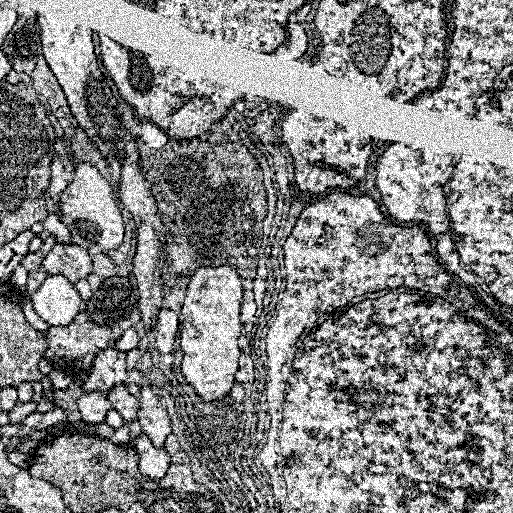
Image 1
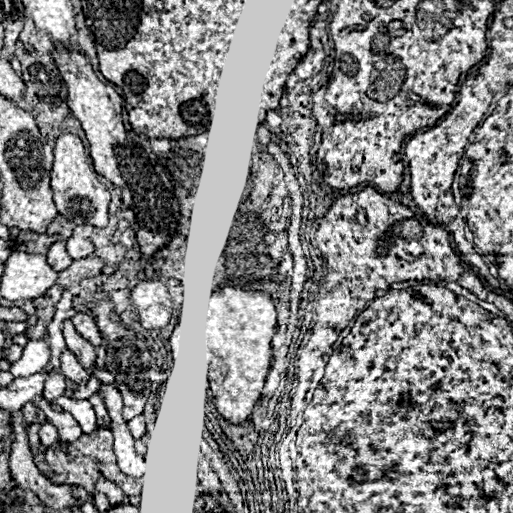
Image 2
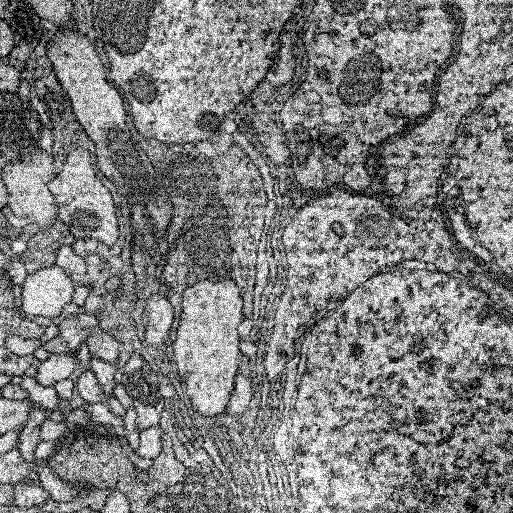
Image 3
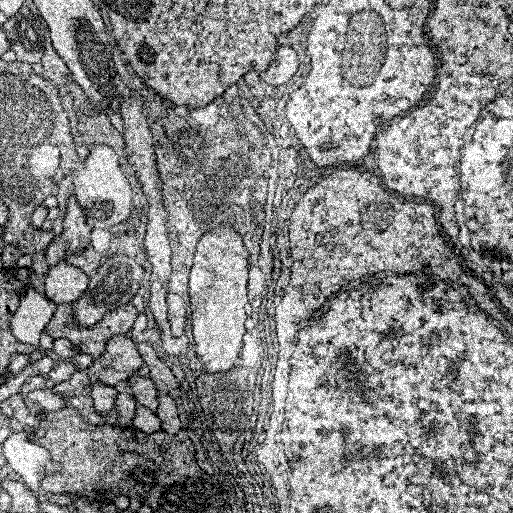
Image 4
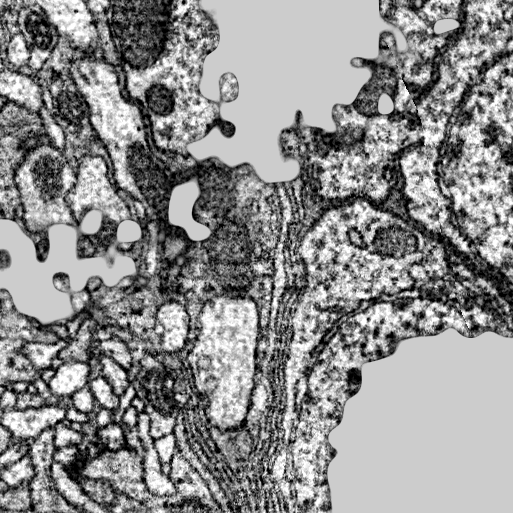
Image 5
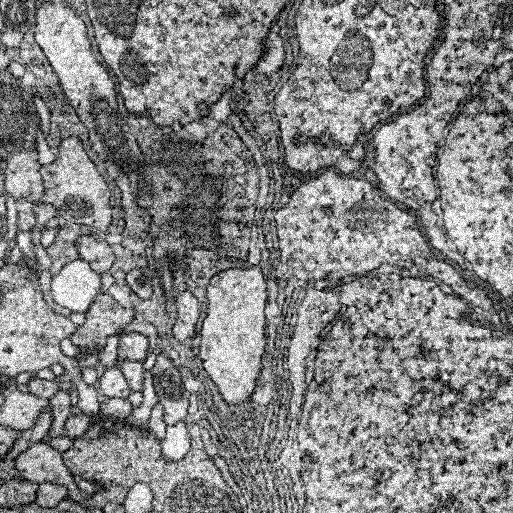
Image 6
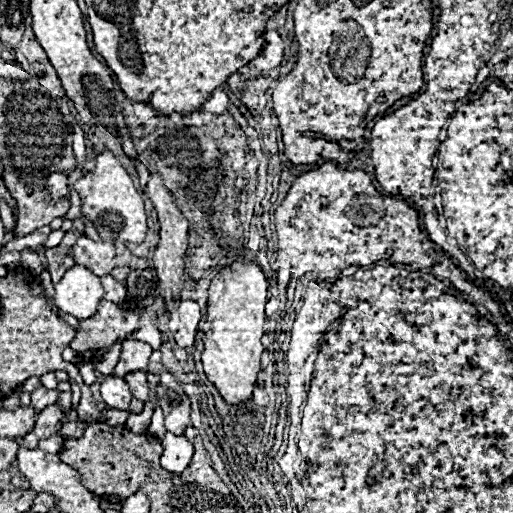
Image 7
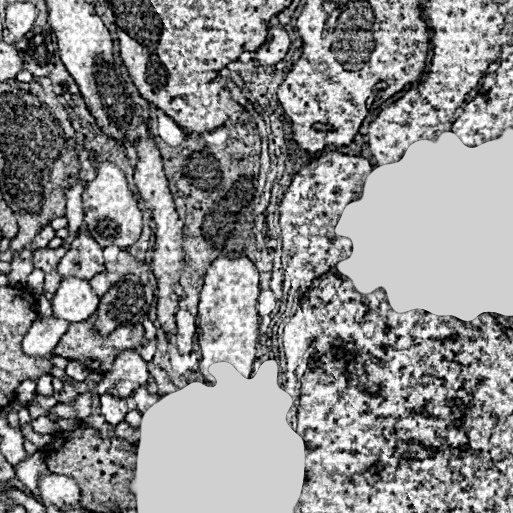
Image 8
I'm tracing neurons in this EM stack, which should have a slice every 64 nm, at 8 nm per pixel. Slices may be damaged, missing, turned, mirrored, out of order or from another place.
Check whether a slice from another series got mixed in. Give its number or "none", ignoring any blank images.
none

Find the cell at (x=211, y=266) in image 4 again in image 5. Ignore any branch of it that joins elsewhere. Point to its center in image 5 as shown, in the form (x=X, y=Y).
(x=223, y=360)

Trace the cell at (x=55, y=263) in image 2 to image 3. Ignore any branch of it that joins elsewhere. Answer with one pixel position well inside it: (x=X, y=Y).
(x=76, y=267)

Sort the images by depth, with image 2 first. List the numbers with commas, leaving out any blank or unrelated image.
2, 5, 3, 6, 7, 1, 8, 4

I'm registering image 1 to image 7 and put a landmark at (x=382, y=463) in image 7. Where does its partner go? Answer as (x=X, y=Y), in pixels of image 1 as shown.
(x=362, y=461)

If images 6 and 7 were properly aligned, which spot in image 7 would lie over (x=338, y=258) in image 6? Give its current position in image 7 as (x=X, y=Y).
(x=337, y=252)

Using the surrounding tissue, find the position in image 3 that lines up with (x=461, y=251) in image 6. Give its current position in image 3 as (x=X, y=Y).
(x=486, y=245)

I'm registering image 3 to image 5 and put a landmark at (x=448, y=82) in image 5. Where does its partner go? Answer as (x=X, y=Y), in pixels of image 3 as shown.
(x=446, y=110)

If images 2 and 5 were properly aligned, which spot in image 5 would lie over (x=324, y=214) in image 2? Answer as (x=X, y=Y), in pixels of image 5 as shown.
(x=313, y=228)

